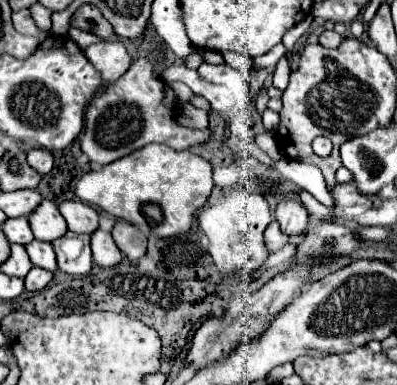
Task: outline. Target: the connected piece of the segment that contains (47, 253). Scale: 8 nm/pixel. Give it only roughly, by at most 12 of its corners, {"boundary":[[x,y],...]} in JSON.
{"boundary":[[37,242],[25,246],[31,262],[49,272],[57,270],[51,244]]}

